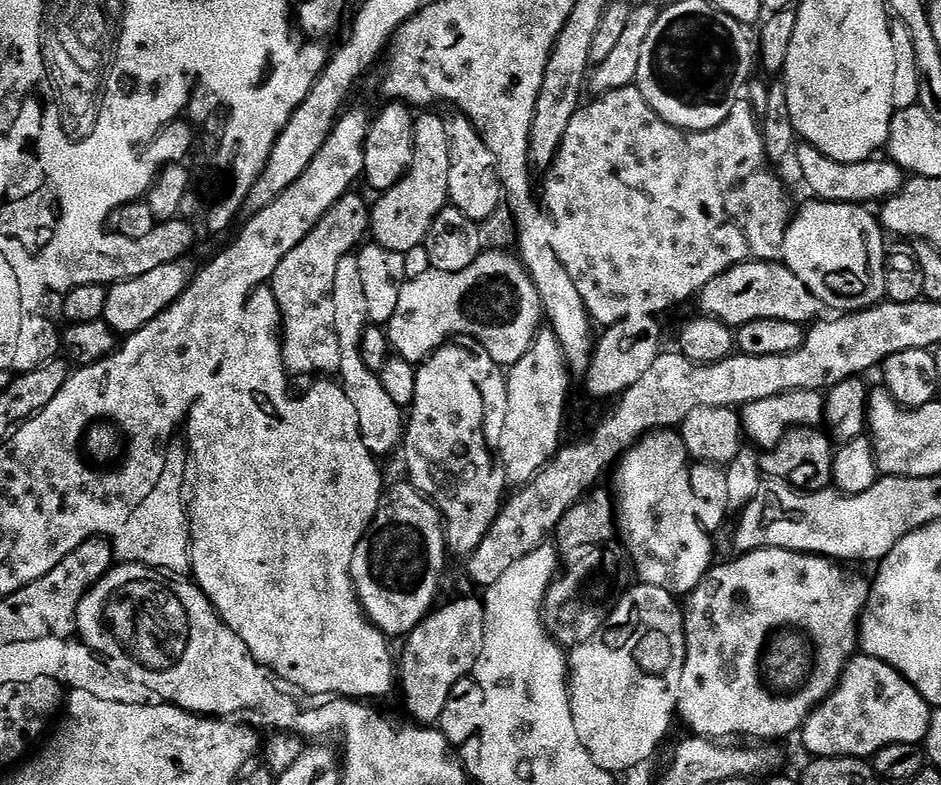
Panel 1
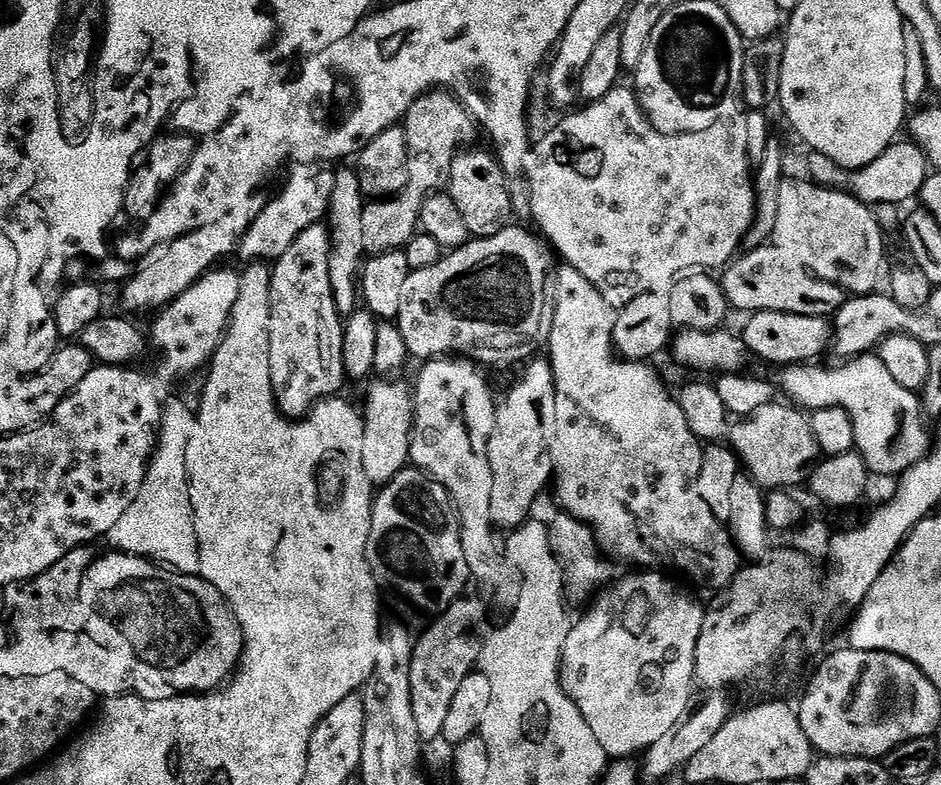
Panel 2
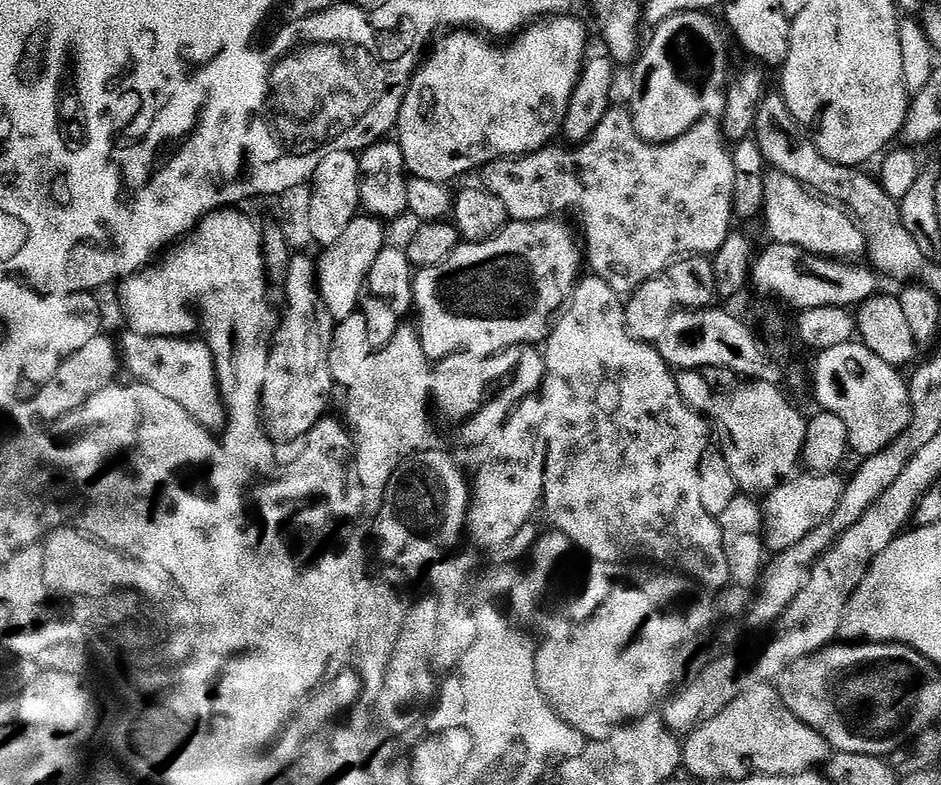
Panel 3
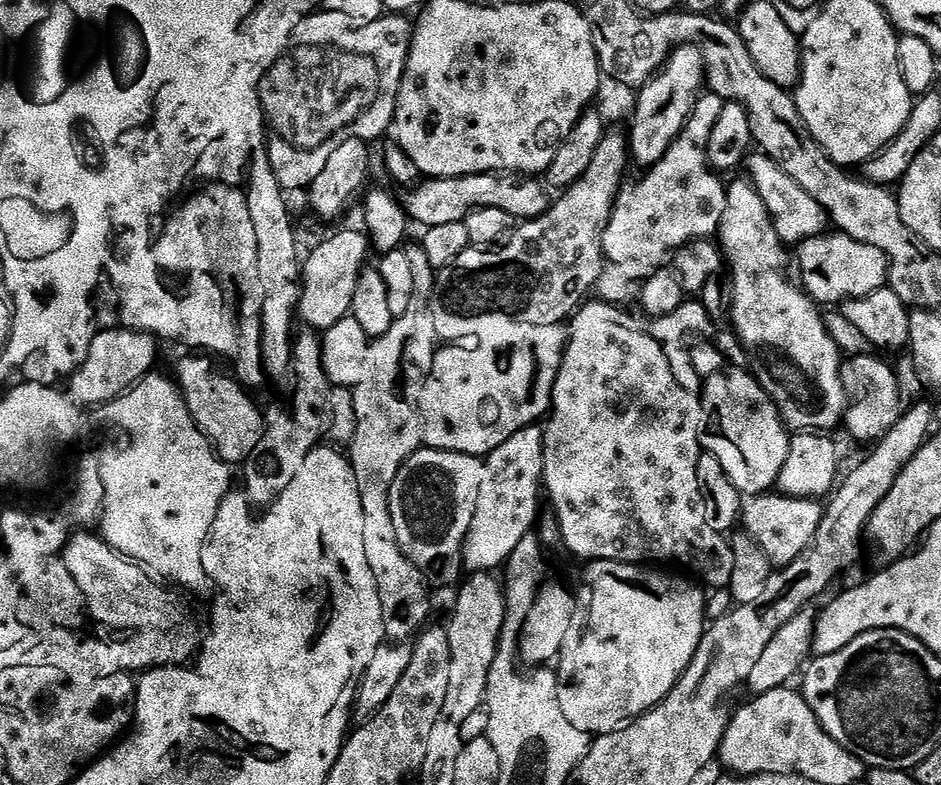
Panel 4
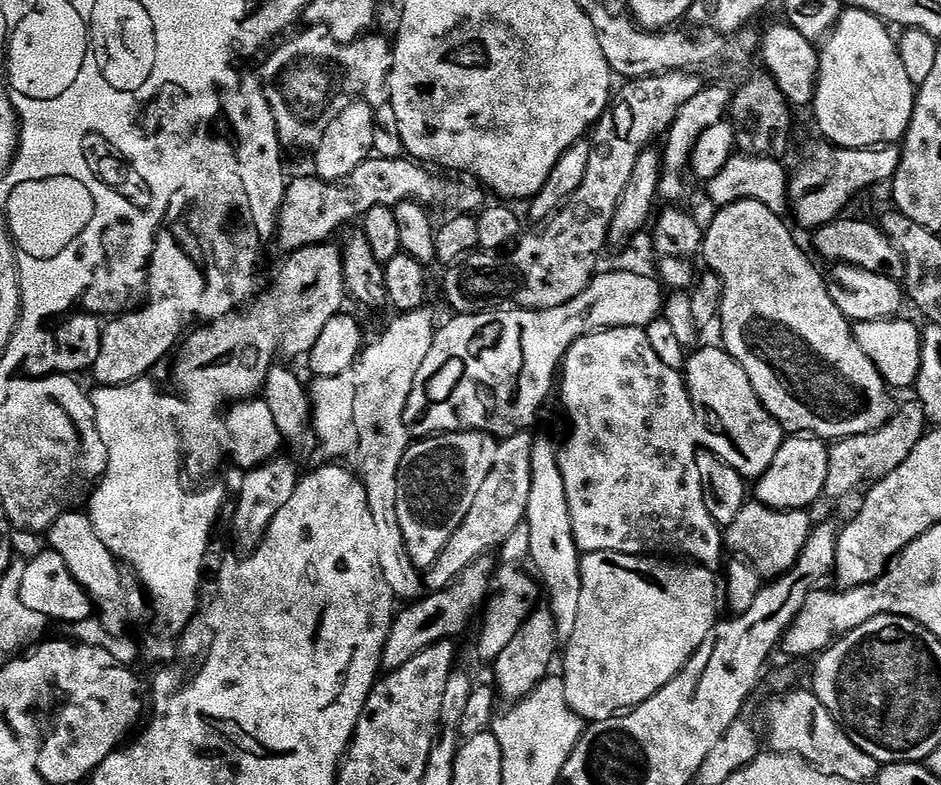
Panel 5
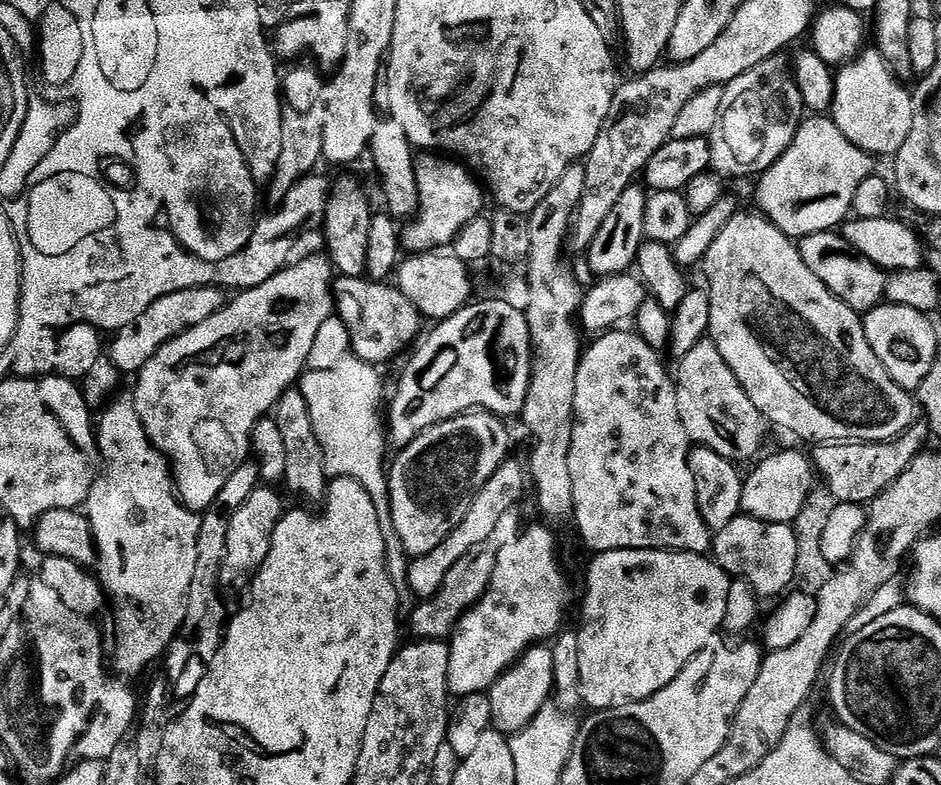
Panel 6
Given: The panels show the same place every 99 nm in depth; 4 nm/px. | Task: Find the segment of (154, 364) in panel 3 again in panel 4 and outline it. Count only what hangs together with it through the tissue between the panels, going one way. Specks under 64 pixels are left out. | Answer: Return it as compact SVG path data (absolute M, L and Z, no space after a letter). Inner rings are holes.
M188 355L192 356L182 357L174 371L174 379L180 386L186 406L200 431L208 437L216 455L229 466L243 465L252 457L264 433L264 412L248 397L251 396L249 389L239 380L227 371L215 372L207 355Z

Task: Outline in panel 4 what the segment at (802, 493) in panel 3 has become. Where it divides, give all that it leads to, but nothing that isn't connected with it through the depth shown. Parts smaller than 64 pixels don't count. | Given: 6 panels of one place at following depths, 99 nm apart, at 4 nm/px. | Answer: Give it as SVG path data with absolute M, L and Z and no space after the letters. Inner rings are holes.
M765 494L751 497L742 508L742 524L749 534L762 546L766 558L777 569L785 568L812 544L814 534L824 517L825 505L816 498Z

